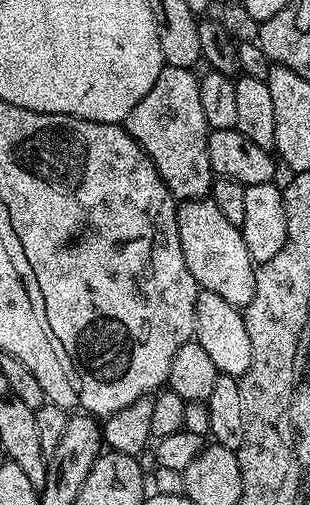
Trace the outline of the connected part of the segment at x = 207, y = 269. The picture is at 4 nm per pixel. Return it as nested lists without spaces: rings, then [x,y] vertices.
[[[209,199],[185,201],[177,209],[177,231],[181,235],[181,251],[185,255],[185,267],[193,275],[200,290],[221,295],[225,303],[246,307],[255,295],[256,264],[245,247],[240,226],[229,223],[225,215]]]

